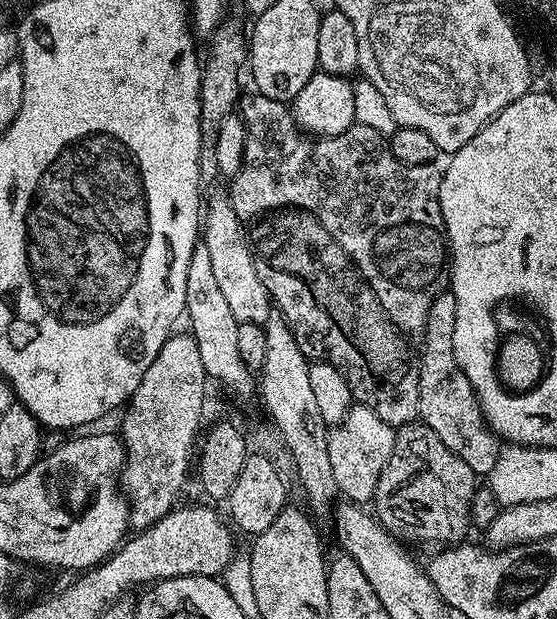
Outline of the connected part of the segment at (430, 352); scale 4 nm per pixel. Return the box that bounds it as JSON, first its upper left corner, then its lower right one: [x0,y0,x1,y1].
[416,294,500,474]

